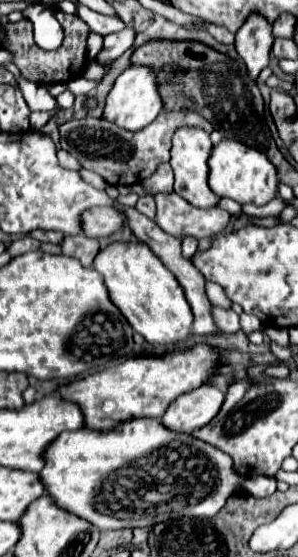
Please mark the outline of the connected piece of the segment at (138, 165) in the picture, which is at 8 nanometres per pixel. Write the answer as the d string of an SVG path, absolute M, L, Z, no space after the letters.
M161 111L161 115L147 125L143 131L119 131L113 123L95 117L71 119L59 125L61 147L81 161L81 167L99 173L109 185L133 185L155 173L161 163L169 161L171 137L179 127L199 127L207 133L213 131L201 115L191 115L191 111Z

